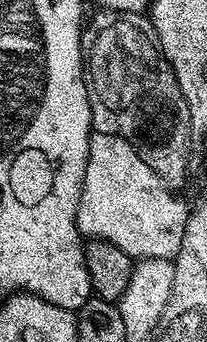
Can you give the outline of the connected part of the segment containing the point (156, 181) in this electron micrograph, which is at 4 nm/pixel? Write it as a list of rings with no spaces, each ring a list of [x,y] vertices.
[[[113,133],[92,134],[89,142],[89,162],[83,175],[77,204],[77,228],[86,238],[109,241],[134,259],[141,259],[146,255],[155,259],[173,259],[183,243],[186,216],[187,205],[177,198],[174,190],[161,182],[159,175],[155,175],[155,171],[147,167],[147,163],[143,163],[132,143]]]

